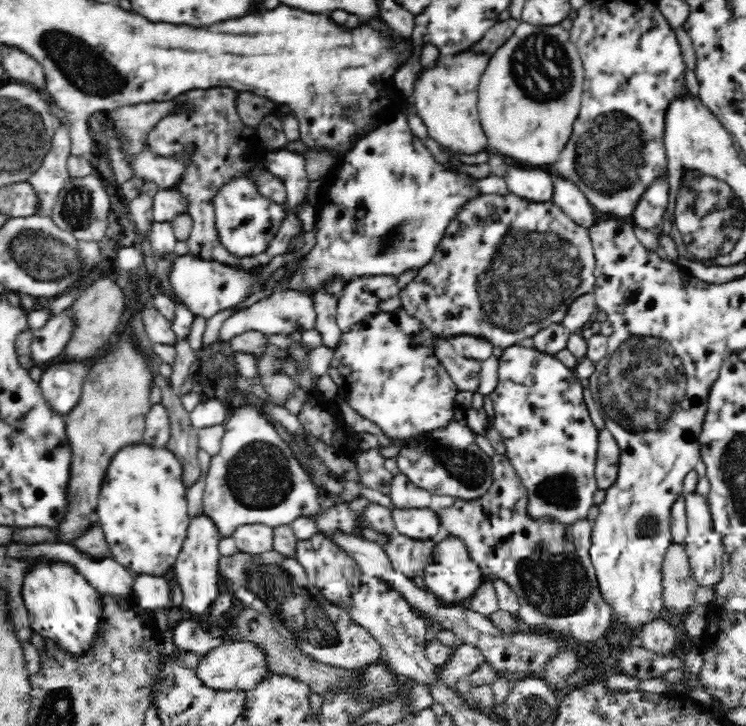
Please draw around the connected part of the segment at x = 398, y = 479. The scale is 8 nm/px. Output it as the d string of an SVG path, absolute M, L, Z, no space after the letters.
M402 473L393 476L389 496L391 504L399 510L426 508L432 501L430 492L412 484Z

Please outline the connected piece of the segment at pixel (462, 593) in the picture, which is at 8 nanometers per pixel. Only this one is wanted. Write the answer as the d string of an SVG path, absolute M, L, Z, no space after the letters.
M449 535L437 543L436 552L434 552L434 566L429 566L423 570L421 574L423 582L444 605L467 603L486 579L483 576L482 569L474 563L468 548L460 538Z

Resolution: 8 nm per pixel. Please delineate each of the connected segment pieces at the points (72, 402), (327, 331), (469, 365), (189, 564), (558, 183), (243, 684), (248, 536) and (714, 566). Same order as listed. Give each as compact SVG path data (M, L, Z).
M66 362L49 366L39 380L46 402L61 416L68 414L80 400L88 366L80 362Z
M332 276L329 282L323 283L318 289L300 291L312 299L312 307L316 313L314 329L320 333L322 344L333 349L341 338L337 325L337 306L344 288L350 281L344 281L341 276Z
M438 338L436 353L460 391L478 390L482 361L460 356L445 338Z
M201 508L200 514L196 518L192 518L189 523L186 540L178 560L176 560L176 568L173 569L175 583L179 584L183 594L180 606L199 616L204 616L208 613L214 600L219 597L218 564L221 555L218 551L218 542L222 538L221 534L214 521L204 515L204 511Z
M556 177L553 180L553 202L576 224L590 228L600 218L597 210L586 200L586 195L570 181Z
M227 634L227 641L222 646L210 650L208 654L200 657L199 665L195 668L198 678L204 686L212 690L246 690L250 691L263 678L271 674L266 665L264 653L248 641L238 641Z
M262 523L241 525L231 537L238 551L261 554L273 550L273 528Z
M696 491L686 495L686 517L688 534L685 536L684 549L688 555L689 566L697 582L697 587L710 586L712 589L721 583L723 577L724 548L722 535L714 531L707 498Z

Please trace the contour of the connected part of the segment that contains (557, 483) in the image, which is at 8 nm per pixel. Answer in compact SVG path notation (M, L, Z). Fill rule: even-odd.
M524 344L506 347L499 358L499 383L489 394L495 411L492 423L502 435L507 456L527 493L527 516L535 522L552 520L574 525L588 519L588 510L594 506L594 494L599 490L595 477L598 428L590 419L580 377L575 369L566 366L555 356L528 348Z

